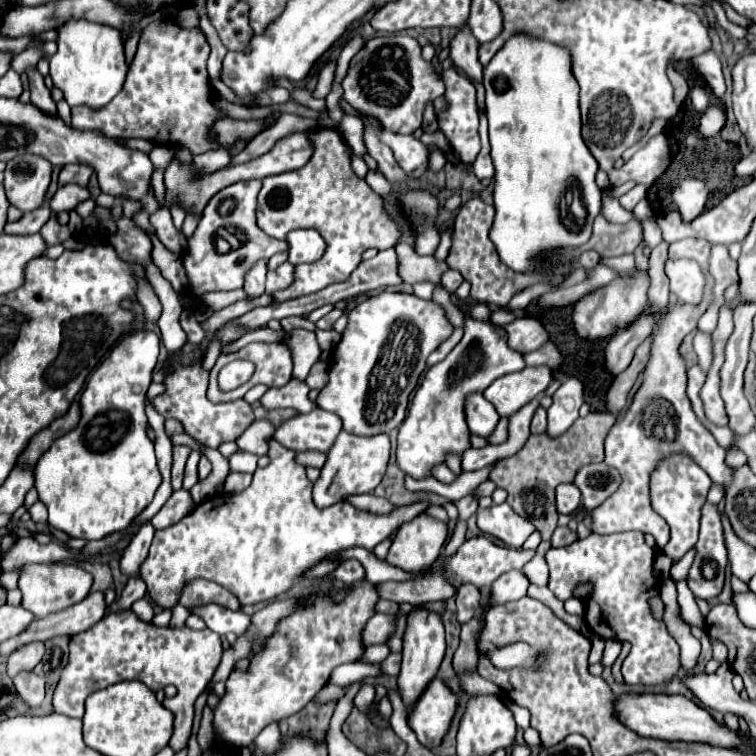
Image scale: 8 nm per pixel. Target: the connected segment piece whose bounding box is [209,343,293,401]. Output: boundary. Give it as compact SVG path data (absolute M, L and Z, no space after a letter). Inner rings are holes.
M249 343L249 345L245 345L243 349L235 351L235 353L219 355L219 359L217 359L217 363L213 365L211 375L209 375L209 379L211 379L211 381L209 381L209 397L211 397L211 401L233 401L233 399L243 397L253 385L259 385L259 383L263 383L263 385L267 385L267 387L281 387L281 385L285 385L285 383L291 379L291 369L293 369L291 351L289 351L289 347L287 347L285 343ZM235 359L251 361L251 363L255 365L255 373L251 375L251 379L249 379L245 385L233 389L233 391L219 391L219 389L217 389L217 375L219 375L219 371L221 371L221 367L225 367L227 363L231 363L231 361L235 361Z

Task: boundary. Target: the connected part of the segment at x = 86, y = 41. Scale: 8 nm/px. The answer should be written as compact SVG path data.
M71 17L57 27L57 53L49 57L51 79L59 87L71 107L89 105L93 109L105 107L121 89L127 75L125 45L119 29L91 23L87 19Z

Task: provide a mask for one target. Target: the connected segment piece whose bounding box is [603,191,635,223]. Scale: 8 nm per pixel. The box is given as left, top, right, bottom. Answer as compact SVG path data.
M603 191L603 215L605 219L609 219L611 223L629 223L631 219L635 219L635 215L631 211L625 211L617 199L607 197L607 193Z

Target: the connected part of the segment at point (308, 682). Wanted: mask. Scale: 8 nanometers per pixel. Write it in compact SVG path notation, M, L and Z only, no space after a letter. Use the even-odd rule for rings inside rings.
M325 577L313 587L313 605L293 613L291 617L283 619L275 633L269 637L269 649L265 649L265 653L261 653L261 657L257 657L257 661L251 661L249 671L237 671L233 669L229 679L227 679L227 689L223 699L219 701L217 709L215 709L215 719L213 719L213 731L217 739L223 739L223 743L227 747L239 749L239 747L247 747L261 731L265 725L273 723L273 721L281 721L287 719L289 715L301 711L307 701L311 701L319 689L323 687L323 683L329 681L329 673L341 665L341 663L351 663L357 661L357 657L361 657L361 629L365 627L367 619L375 615L375 603L377 603L377 593L375 587L369 581L357 581L351 585L351 593L347 595L347 599L343 603L333 603L329 597L333 591L341 589L345 585L341 583L329 583Z

